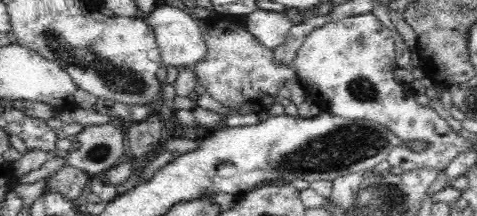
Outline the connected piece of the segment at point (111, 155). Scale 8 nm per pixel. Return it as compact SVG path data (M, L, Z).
M110 123L103 126L84 127L82 132L76 134L79 145L76 149L71 148L69 150L64 164L70 163L79 171L86 172L86 174L92 176L122 163L128 154L126 132L127 126L125 124L121 128L116 128Z

